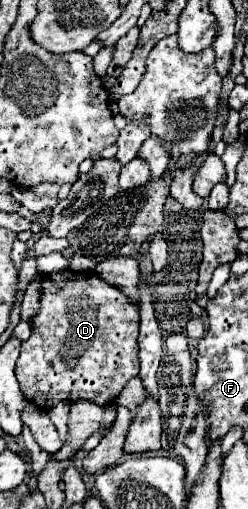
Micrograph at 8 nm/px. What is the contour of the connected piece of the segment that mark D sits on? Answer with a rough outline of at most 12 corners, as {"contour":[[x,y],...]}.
{"contour":[[44,277],[16,361],[36,407],[106,405],[138,375],[138,309]]}

